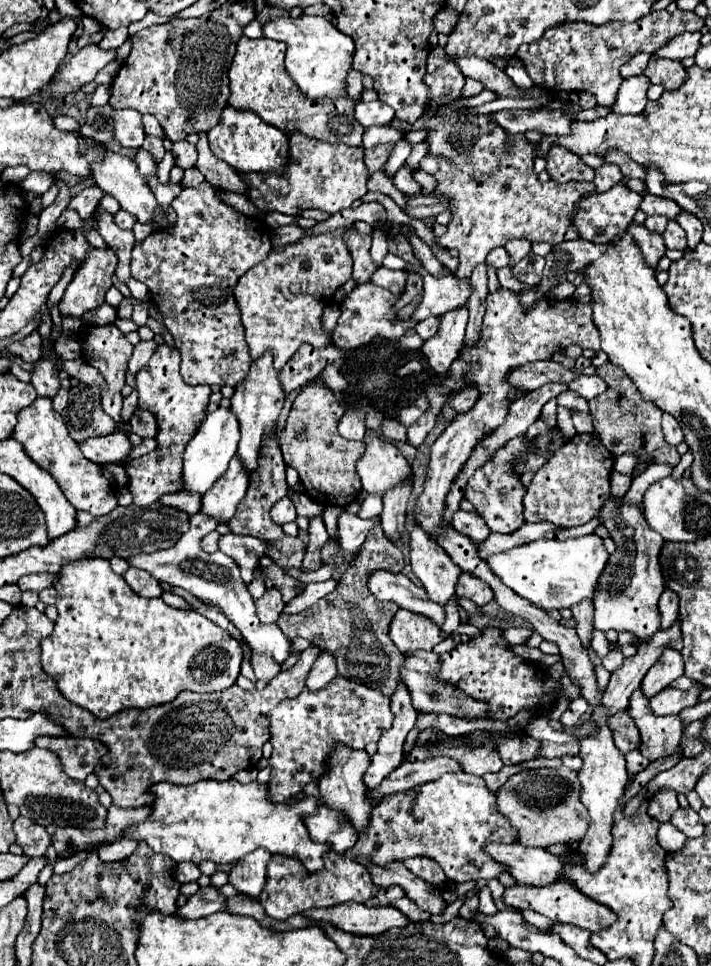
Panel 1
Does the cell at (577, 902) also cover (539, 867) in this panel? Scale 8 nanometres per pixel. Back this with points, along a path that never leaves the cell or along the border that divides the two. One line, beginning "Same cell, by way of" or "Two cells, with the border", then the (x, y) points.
Two cells, with the border (518, 884), (547, 886), (555, 884), (557, 883), (557, 881), (563, 879)

